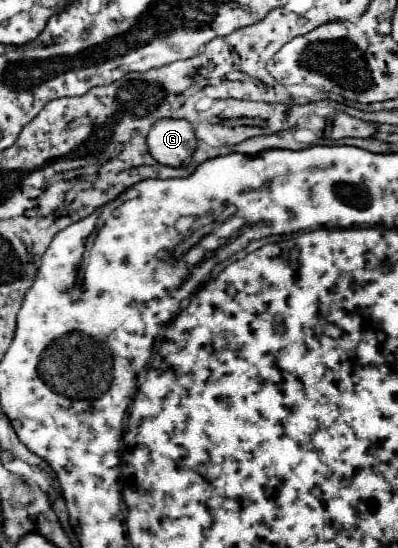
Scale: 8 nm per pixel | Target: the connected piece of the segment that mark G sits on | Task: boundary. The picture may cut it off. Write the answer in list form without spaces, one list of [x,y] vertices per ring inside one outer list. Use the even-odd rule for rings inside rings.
[[[159,119],[147,135],[149,153],[161,165],[179,167],[191,159],[197,139],[189,121],[185,119]]]

